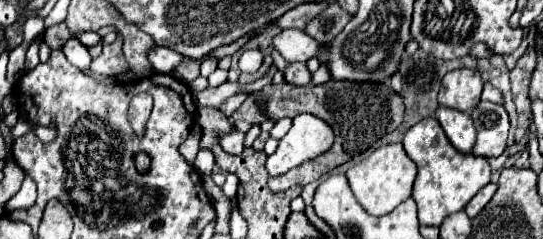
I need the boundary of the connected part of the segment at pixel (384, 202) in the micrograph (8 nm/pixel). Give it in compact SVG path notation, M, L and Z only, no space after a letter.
M387 144L387 146L373 150L359 164L351 166L347 170L347 180L351 184L351 190L357 202L365 208L365 212L369 212L371 216L385 216L395 206L411 198L415 174L417 174L415 162L407 156L407 152L403 150L403 144Z

